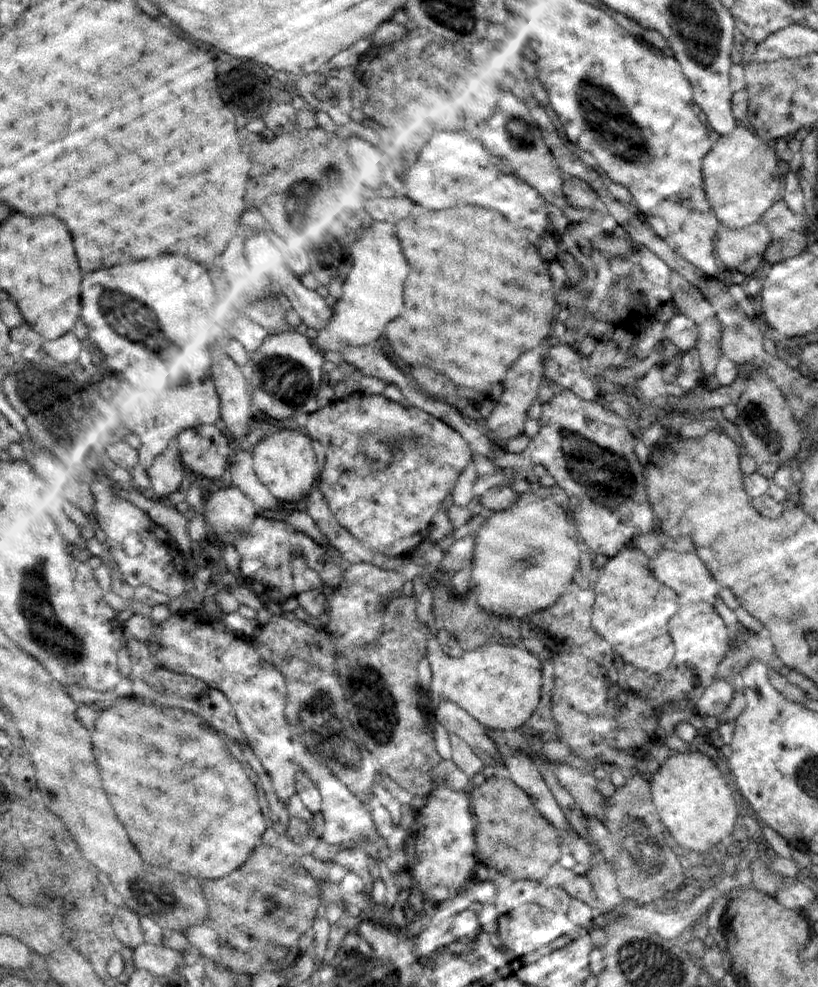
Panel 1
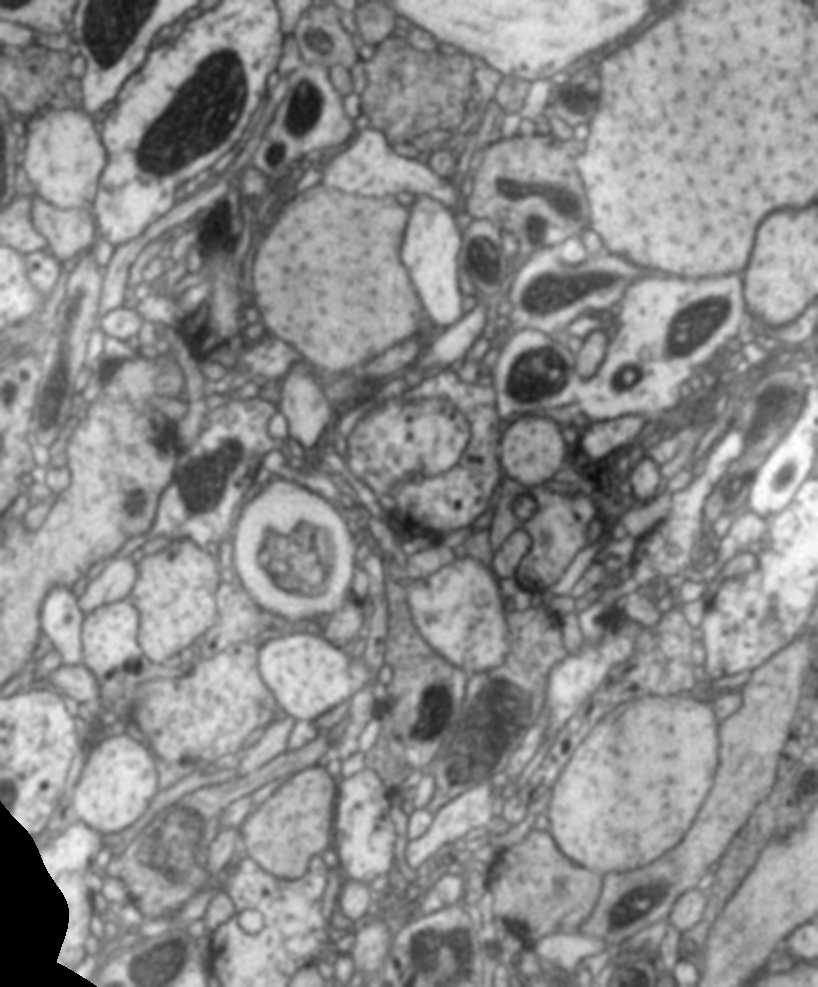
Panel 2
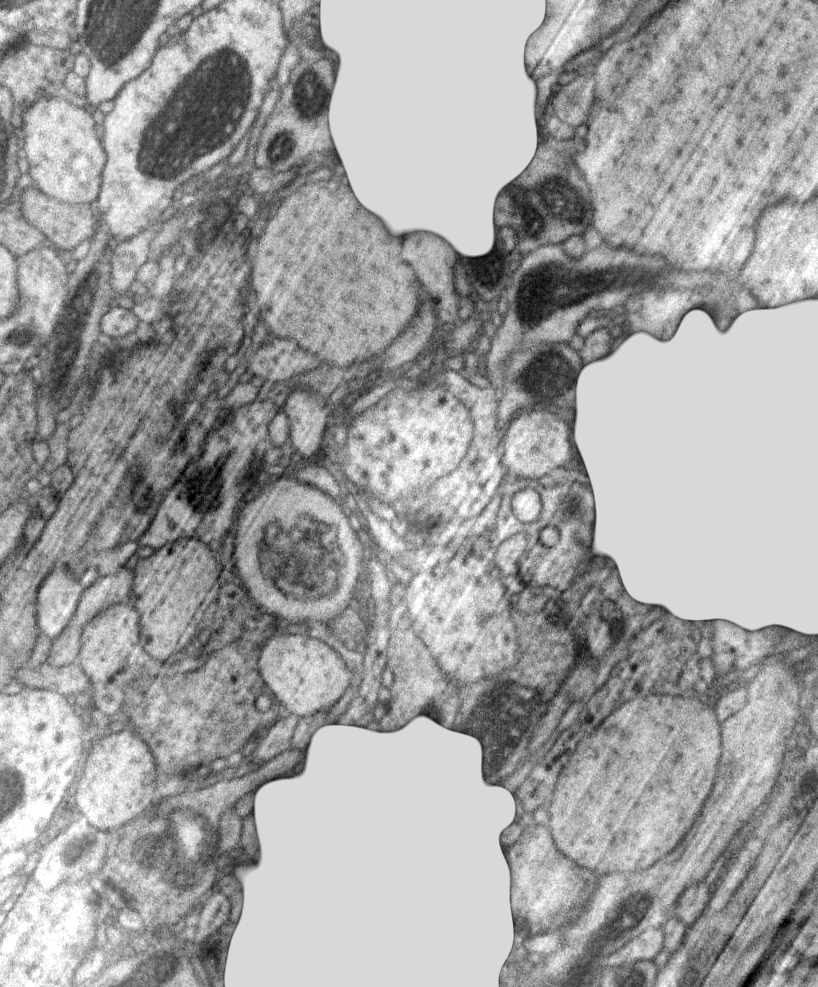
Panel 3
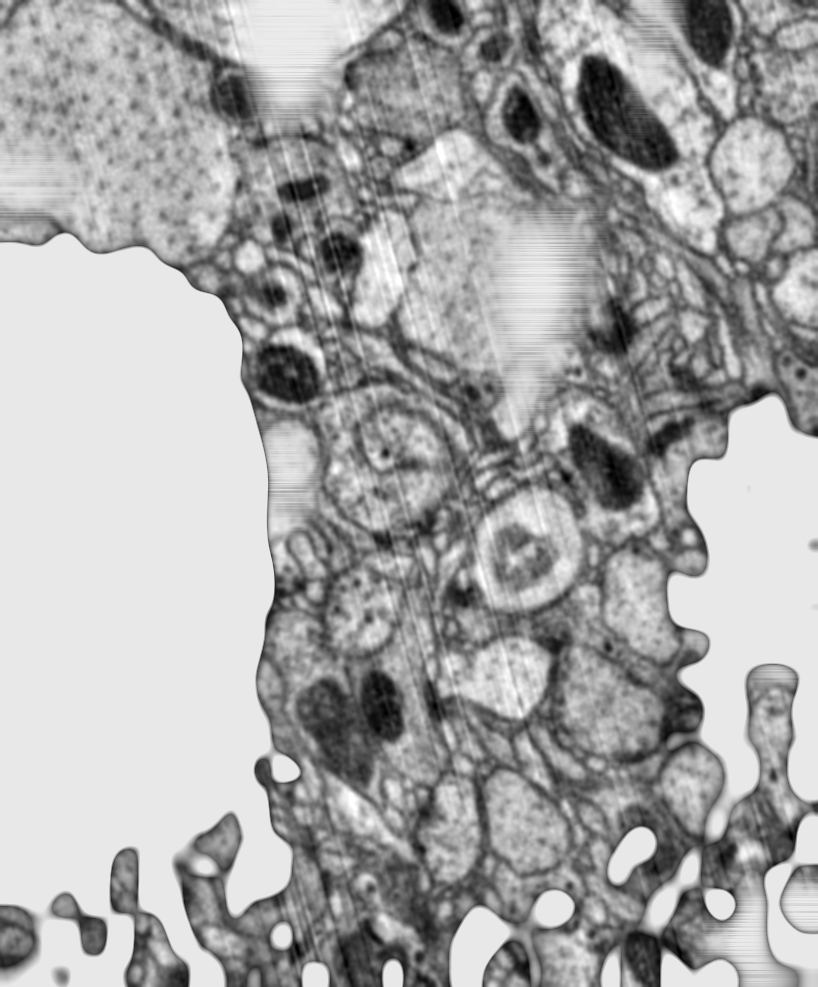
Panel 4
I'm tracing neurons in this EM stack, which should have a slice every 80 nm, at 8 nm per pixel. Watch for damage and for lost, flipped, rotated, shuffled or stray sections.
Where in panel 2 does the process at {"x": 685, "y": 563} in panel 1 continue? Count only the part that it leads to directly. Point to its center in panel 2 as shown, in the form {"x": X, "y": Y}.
{"x": 115, "y": 583}

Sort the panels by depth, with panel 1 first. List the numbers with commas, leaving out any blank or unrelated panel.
1, 4, 2, 3

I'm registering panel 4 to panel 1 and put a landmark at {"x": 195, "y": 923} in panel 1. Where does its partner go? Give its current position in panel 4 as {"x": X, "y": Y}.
{"x": 203, "y": 915}

